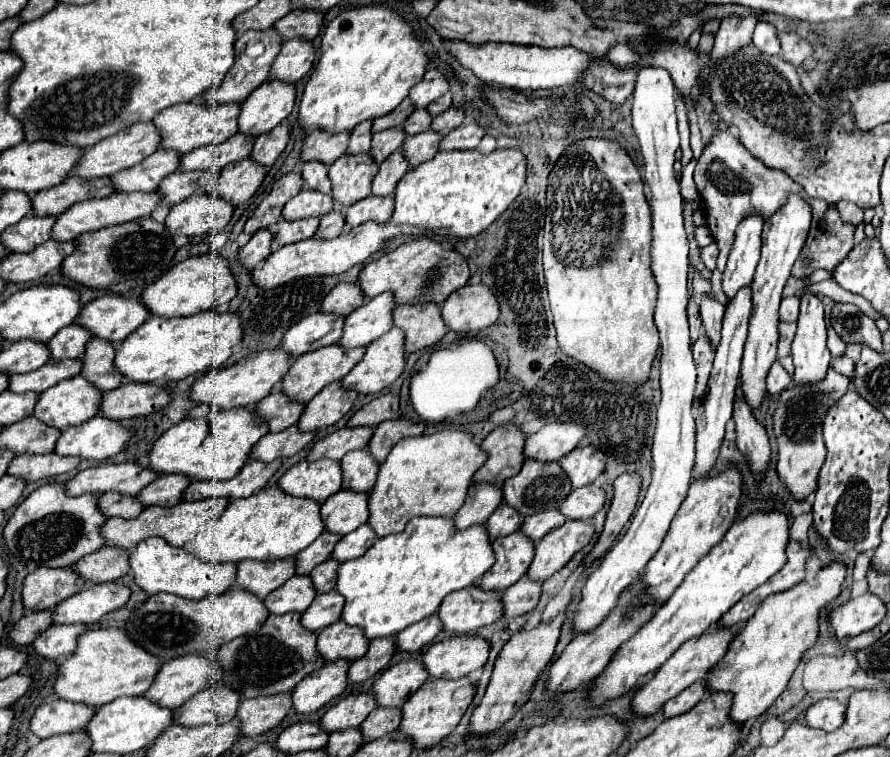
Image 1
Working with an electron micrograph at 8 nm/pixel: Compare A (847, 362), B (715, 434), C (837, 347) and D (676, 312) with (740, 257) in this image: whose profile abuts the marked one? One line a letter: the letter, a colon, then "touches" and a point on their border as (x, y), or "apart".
A: apart
B: touches (738, 290)
C: apart
D: apart

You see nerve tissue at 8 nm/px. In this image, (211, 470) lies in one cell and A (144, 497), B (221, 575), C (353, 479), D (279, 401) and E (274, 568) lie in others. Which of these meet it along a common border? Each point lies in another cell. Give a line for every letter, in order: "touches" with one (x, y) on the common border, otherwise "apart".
A: touches (176, 474)
B: apart
C: apart
D: touches (261, 418)
E: apart

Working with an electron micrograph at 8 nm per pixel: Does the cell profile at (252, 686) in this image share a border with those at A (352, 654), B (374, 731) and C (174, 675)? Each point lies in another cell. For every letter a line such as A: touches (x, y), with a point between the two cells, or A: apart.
A: touches (317, 651)
B: apart
C: touches (221, 668)

